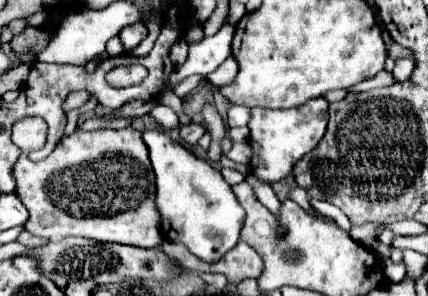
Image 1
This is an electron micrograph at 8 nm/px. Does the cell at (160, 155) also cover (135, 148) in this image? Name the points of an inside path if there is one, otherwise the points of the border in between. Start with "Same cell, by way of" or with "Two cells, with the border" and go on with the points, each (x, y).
Two cells, with the border (142, 132), (142, 139), (145, 141), (147, 148), (149, 148), (150, 161), (153, 167), (156, 186), (154, 203), (161, 217), (161, 232), (163, 235)

